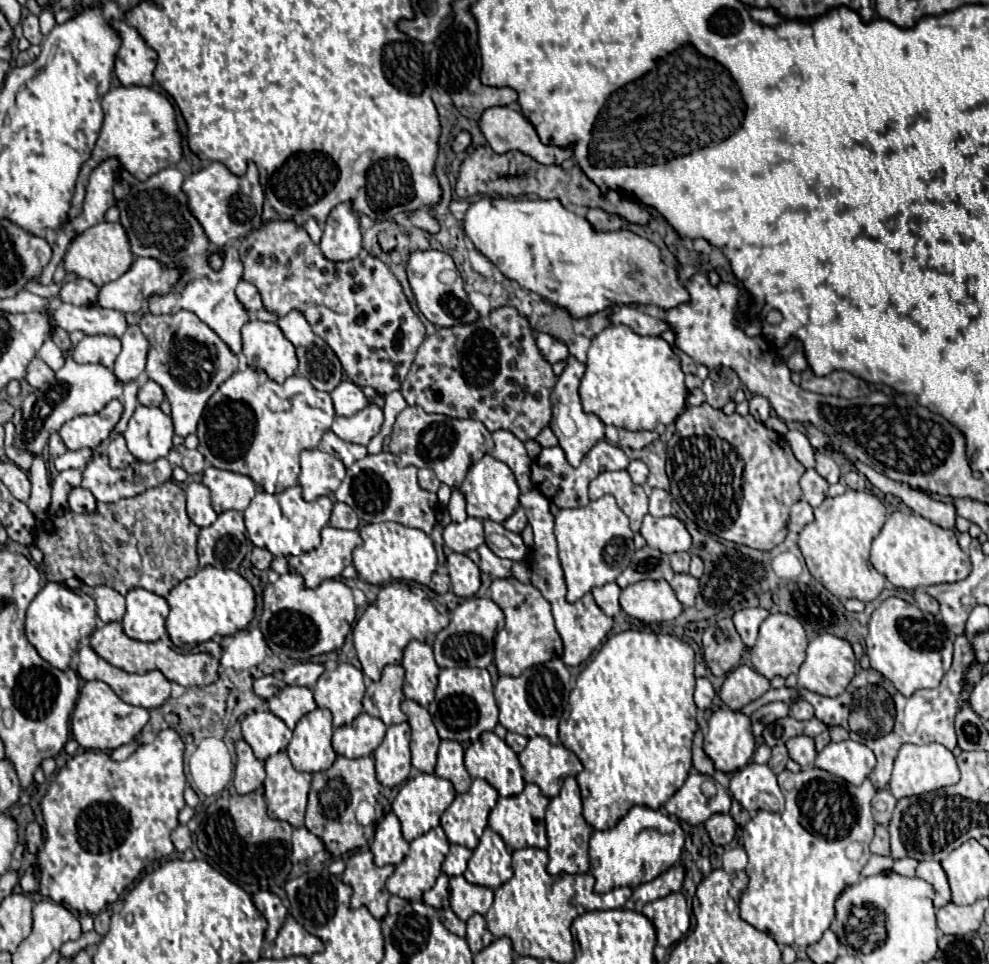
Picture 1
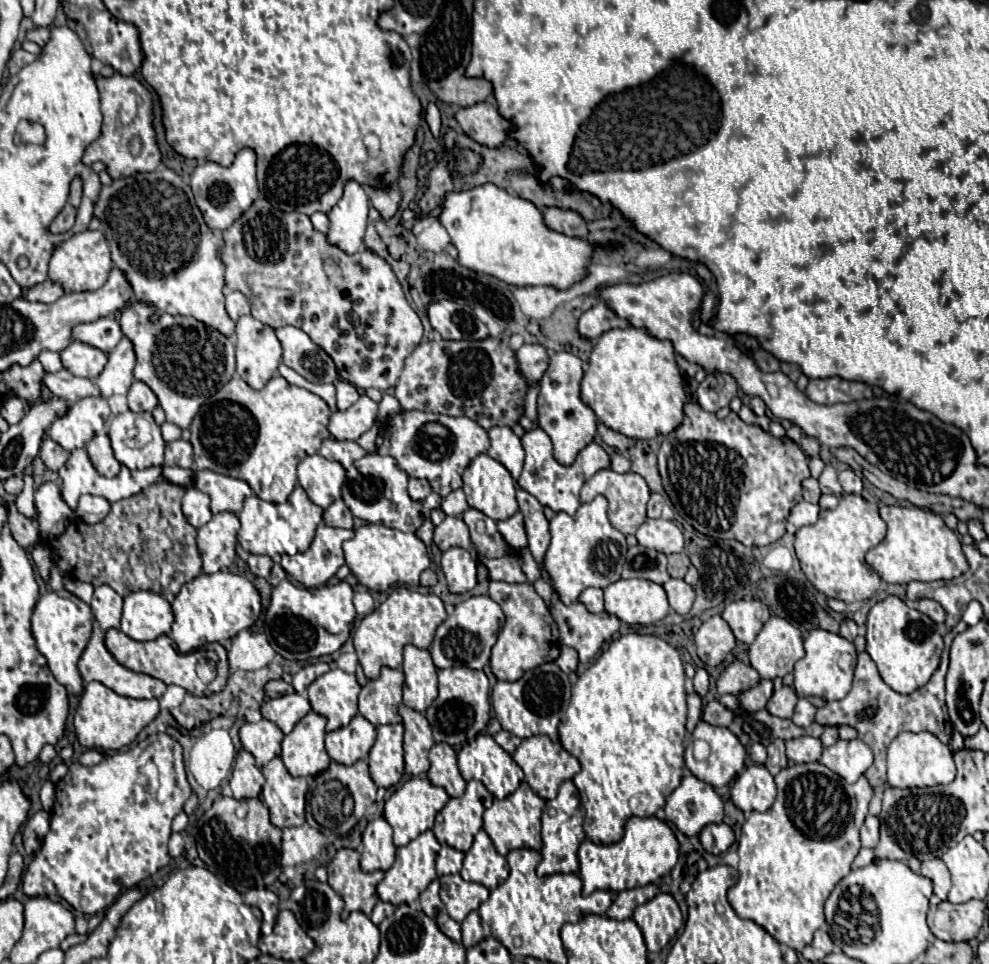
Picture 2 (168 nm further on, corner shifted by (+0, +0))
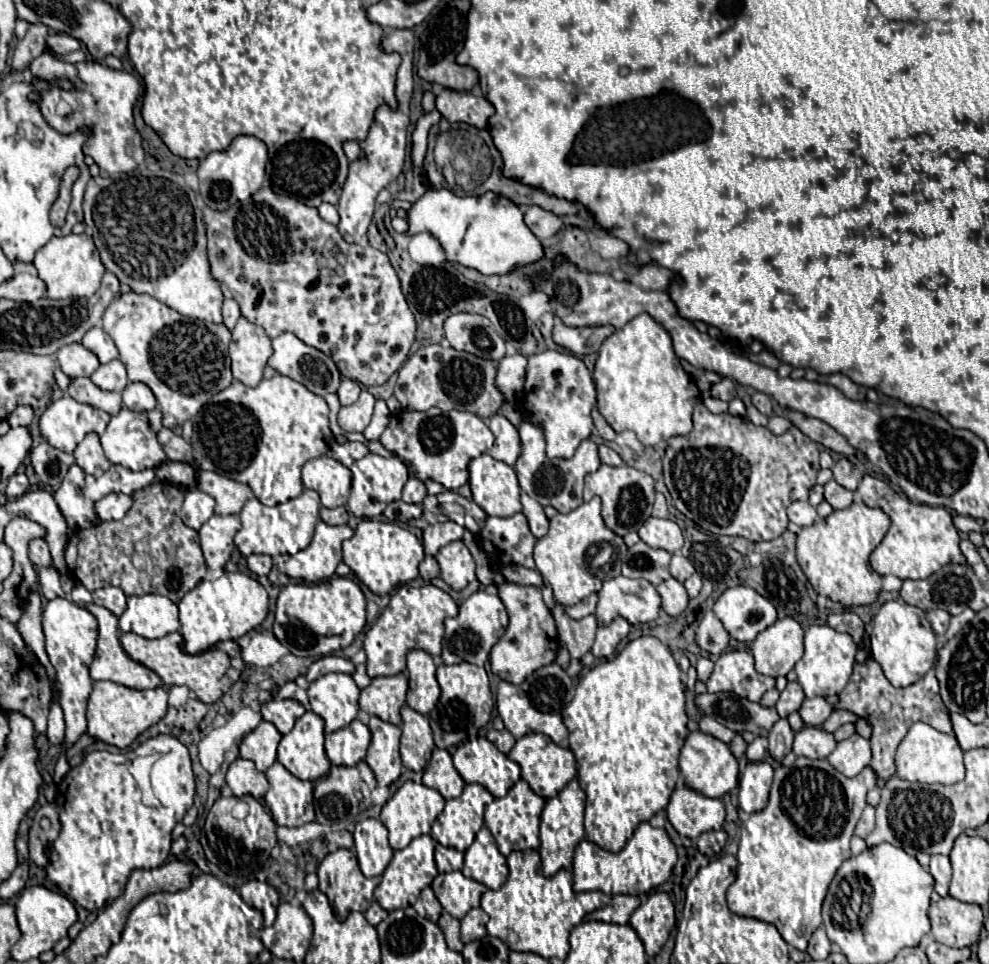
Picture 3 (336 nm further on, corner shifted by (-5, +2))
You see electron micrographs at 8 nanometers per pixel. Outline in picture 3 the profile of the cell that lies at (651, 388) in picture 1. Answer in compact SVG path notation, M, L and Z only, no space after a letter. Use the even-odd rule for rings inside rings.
M647 312L635 316L625 328L615 330L601 346L595 370L597 408L615 432L633 430L645 446L689 434L693 430L691 412L699 396L699 388L679 364L669 332L657 324Z

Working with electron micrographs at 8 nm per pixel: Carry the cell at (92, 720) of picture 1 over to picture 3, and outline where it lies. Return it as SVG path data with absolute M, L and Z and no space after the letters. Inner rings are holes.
M93 682L93 692L87 706L87 734L113 744L117 748L127 748L141 732L157 724L167 714L167 692L165 688L153 690L131 690L115 682Z

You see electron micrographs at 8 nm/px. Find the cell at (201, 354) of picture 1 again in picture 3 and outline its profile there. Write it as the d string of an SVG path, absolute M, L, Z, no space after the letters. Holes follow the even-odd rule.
M125 292L119 298L115 298L109 304L109 308L105 310L103 330L113 338L115 346L121 354L119 358L127 366L129 380L143 382L153 390L153 394L157 398L157 406L163 412L165 428L183 426L187 420L191 420L203 408L203 404L211 396L215 396L217 392L221 392L223 388L227 388L233 382L233 374L229 368L231 330L225 328L225 324L211 324L211 328L209 328L207 322L189 318L189 316L181 316L177 310L161 304L159 300L155 300L147 294Z

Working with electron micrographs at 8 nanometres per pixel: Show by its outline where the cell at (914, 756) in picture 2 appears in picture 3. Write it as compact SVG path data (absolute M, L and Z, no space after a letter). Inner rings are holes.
M917 722L909 728L909 732L905 734L905 738L897 748L895 766L897 766L897 776L901 780L919 782L919 784L955 784L965 778L963 750L957 738L943 734L925 722Z

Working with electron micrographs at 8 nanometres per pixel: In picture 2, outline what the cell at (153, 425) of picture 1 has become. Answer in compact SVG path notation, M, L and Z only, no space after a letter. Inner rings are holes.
M122 412L110 418L108 422L108 436L110 436L110 444L114 450L114 458L124 464L130 470L138 470L138 468L150 468L150 466L162 466L164 464L164 446L166 442L162 440L160 434L160 426L154 422L150 412Z

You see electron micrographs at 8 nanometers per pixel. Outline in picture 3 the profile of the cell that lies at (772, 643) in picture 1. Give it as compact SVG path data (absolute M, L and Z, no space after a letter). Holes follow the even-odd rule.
M779 618L751 642L751 652L759 674L785 676L803 656L803 628L797 620Z

